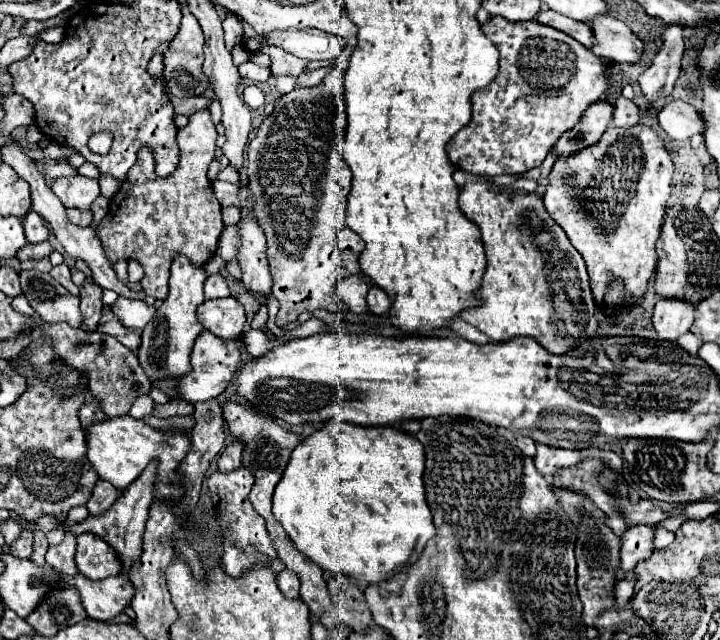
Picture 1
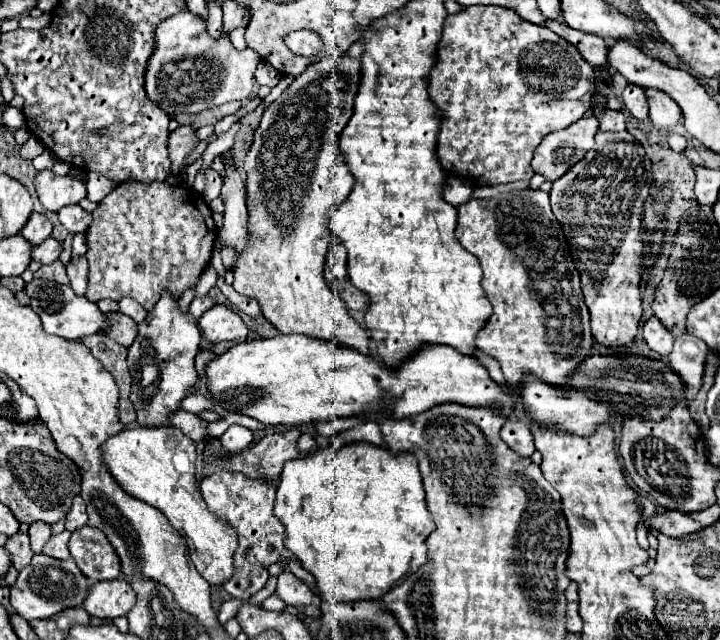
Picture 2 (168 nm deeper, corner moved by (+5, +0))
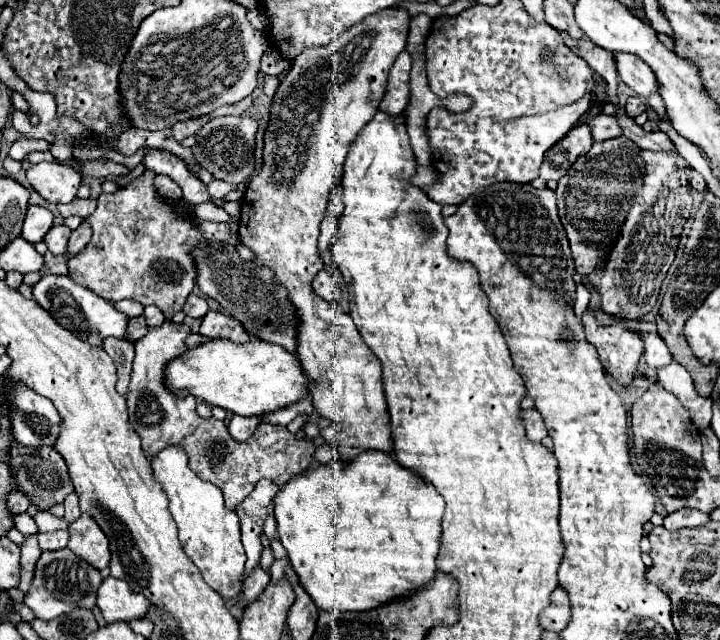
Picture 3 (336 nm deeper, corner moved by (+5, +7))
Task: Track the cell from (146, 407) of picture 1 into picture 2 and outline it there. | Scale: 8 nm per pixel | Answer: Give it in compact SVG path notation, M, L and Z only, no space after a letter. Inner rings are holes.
M179 410L177 414L169 414L169 424L181 428L195 442L199 442L207 436L205 422L199 416L195 416L191 412L185 412L185 410Z

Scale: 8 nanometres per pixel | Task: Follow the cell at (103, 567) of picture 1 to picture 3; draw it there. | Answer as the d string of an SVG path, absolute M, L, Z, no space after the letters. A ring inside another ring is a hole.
M81 515L69 525L69 545L77 557L91 563L95 569L103 571L109 565L109 543L99 525L89 519L89 515Z

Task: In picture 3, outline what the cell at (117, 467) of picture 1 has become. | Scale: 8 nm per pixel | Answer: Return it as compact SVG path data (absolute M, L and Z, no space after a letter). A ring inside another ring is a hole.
M167 447L151 459L155 479L163 485L169 497L169 511L179 529L179 541L187 557L197 565L203 579L223 599L235 599L243 589L245 561L239 517L235 511L227 511L223 495L217 487L201 481L187 465L187 453L181 447Z

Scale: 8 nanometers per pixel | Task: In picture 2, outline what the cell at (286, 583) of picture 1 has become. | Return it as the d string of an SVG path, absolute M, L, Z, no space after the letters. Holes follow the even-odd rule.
M283 570L277 578L277 590L275 594L289 606L297 608L299 612L303 612L305 616L317 616L319 614L319 606L321 606L321 598L315 596L309 586L299 580L295 574L291 574L289 570Z

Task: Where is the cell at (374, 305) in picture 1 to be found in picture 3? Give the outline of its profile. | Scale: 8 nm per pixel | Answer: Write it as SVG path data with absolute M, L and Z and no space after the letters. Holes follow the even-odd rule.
M321 269L321 271L315 275L311 287L313 287L313 291L315 291L319 297L323 297L323 299L329 301L329 303L339 303L339 301L341 301L341 289L339 289L339 285L335 283L335 279L333 279L325 269Z

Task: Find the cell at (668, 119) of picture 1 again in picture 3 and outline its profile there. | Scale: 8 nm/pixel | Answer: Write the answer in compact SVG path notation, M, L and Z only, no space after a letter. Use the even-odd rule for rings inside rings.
M615 53L615 67L621 81L631 87L639 97L649 97L659 91L659 83L655 83L655 75L651 67L631 53Z

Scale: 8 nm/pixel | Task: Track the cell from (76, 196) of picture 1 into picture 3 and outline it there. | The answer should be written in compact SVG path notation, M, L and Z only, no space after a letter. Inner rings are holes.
M37 163L27 169L27 181L49 203L69 203L81 185L81 175L63 163Z

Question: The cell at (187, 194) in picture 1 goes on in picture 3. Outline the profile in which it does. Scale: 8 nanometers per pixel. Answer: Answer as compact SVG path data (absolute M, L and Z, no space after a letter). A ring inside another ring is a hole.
M145 171L137 179L133 179L129 185L121 187L117 193L101 193L97 199L97 209L85 219L91 229L93 237L87 243L83 251L73 255L69 259L69 277L97 293L99 297L107 301L121 301L121 299L135 299L141 305L157 305L167 319L171 319L177 311L181 311L185 299L195 287L195 261L191 257L191 247L197 243L205 241L203 235L189 223L185 221L185 213L159 201L155 197L155 187L153 187L155 173Z

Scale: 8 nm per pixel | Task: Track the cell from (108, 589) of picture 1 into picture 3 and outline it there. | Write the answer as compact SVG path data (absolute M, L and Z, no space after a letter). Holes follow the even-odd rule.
M105 577L105 581L99 587L97 607L101 609L107 623L115 623L143 619L149 613L151 603L147 597L135 593L125 581Z

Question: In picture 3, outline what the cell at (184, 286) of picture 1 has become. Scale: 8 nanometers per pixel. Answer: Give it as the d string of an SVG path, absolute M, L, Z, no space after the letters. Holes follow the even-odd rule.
M165 321L161 327L149 327L147 335L135 343L133 375L129 383L129 393L125 395L129 421L143 441L143 453L147 453L145 457L153 459L157 451L163 451L163 447L169 445L183 447L189 455L191 471L199 479L219 487L223 491L225 507L235 509L253 491L259 479L271 479L275 485L283 487L291 477L307 471L309 463L313 461L315 445L311 439L299 441L287 427L271 423L261 423L247 441L239 443L231 439L223 421L217 421L215 417L199 417L195 409L197 403L191 395L181 399L169 393L163 387L163 369L171 359L187 351L185 337L189 333L191 329L183 323L175 325L171 321Z

